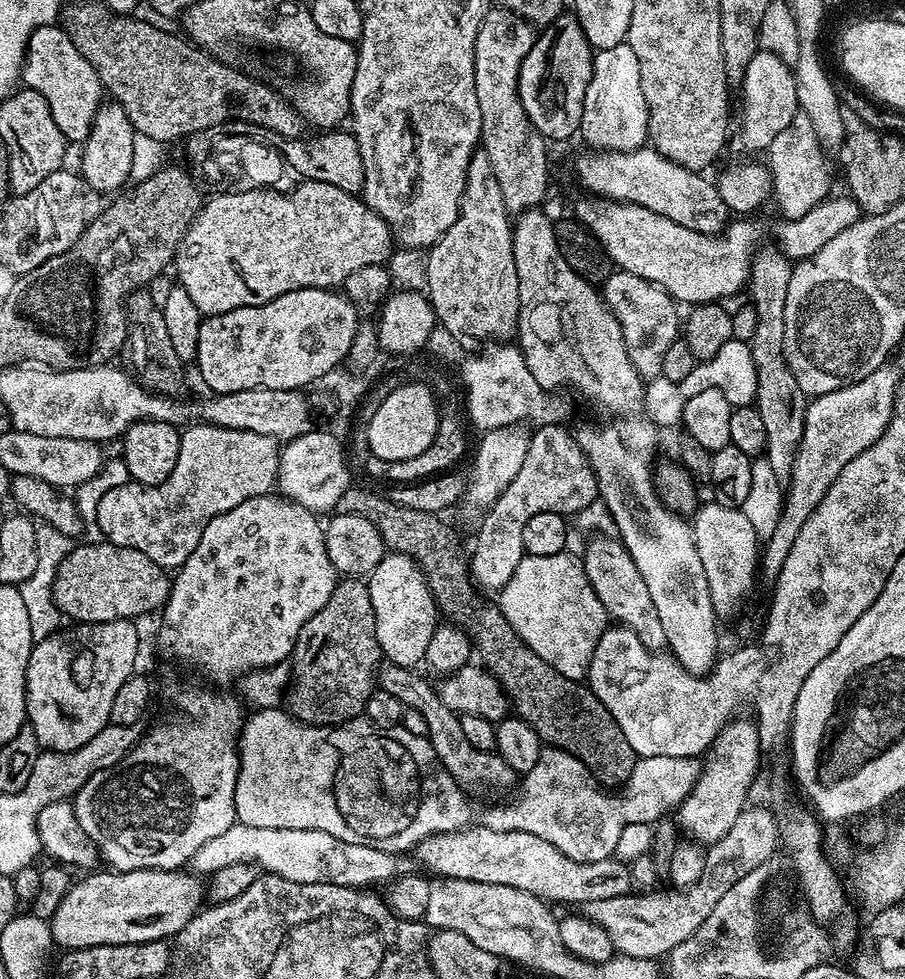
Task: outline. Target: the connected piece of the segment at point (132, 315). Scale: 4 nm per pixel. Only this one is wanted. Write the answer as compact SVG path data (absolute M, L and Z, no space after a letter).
M136 289L125 299L127 314L127 338L122 349L123 363L133 379L148 392L155 392L160 396L177 397L184 388L183 363L171 345L167 334L166 320L161 314L159 305L153 302L145 289Z

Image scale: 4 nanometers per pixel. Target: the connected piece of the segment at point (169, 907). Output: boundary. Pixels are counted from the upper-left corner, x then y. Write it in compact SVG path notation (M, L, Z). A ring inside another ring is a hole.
M139 868L129 872L100 871L81 875L84 877L80 881L77 879L58 902L58 908L50 919L53 945L61 944L61 949L71 950L103 944L167 941L179 937L186 922L201 911L206 900L206 888L201 877L188 870L163 872L157 868Z

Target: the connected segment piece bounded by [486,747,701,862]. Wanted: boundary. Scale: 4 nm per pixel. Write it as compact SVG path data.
M545 747L539 753L534 768L524 774L519 781L512 804L490 809L486 824L487 827L502 832L536 834L538 838L550 842L550 846L566 854L566 858L574 858L574 862L610 860L616 855L615 846L618 845L618 838L621 837L623 828L630 823L654 825L665 814L675 813L683 800L694 790L695 783L699 780L700 770L701 761L696 758L641 756L637 759L627 783L623 785L624 796L611 796L613 793L597 784L595 778L588 772L587 766L578 758L563 752L562 749Z

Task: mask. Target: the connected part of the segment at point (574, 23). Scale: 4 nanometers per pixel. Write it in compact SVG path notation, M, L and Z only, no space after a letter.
M561 14L543 36L537 35L530 54L520 67L516 88L520 91L522 106L536 127L549 141L575 137L583 112L583 96L591 80L594 49L575 15Z

